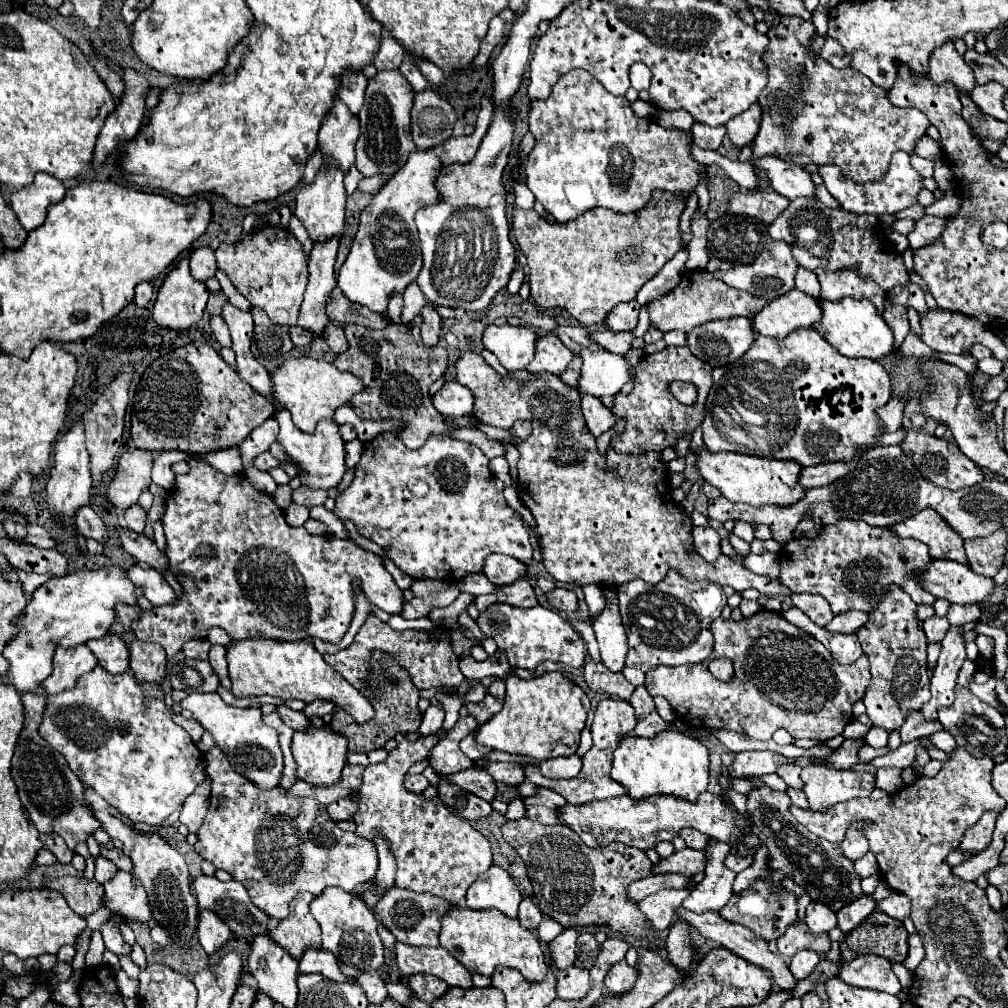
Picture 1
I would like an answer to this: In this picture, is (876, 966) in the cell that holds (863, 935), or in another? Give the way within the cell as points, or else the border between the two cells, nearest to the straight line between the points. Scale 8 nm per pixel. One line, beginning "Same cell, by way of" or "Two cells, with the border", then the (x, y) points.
Two cells, with the border (841, 961), (849, 962), (853, 961), (853, 959), (856, 959), (857, 957), (873, 954), (885, 957), (885, 959), (888, 959), (891, 962)

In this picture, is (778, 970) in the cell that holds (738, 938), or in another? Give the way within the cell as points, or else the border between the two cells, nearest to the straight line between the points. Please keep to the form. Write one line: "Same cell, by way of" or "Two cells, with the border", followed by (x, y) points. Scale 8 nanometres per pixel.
Same cell, by way of (758, 952)

